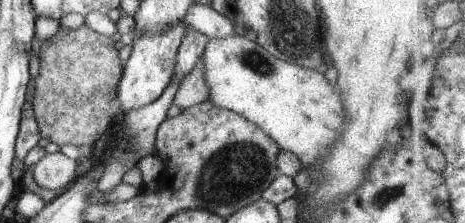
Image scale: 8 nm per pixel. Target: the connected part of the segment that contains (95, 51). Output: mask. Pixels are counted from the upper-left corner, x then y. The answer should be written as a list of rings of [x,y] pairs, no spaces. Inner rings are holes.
[[[85,22],[78,28],[58,28],[54,35],[40,44],[39,70],[32,110],[41,137],[59,146],[72,144],[92,146],[113,122],[112,112],[122,65],[108,36],[91,30]]]

